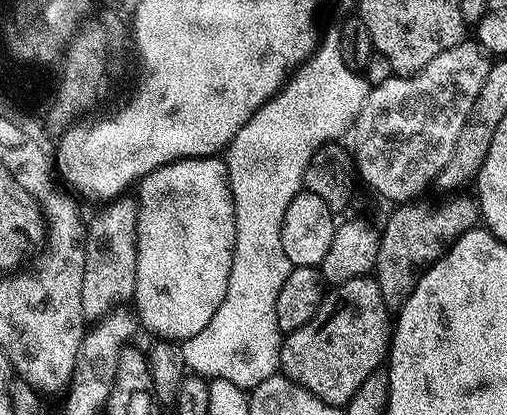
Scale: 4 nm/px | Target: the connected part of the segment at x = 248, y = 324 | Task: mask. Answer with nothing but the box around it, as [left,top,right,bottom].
[181,26,371,389]

